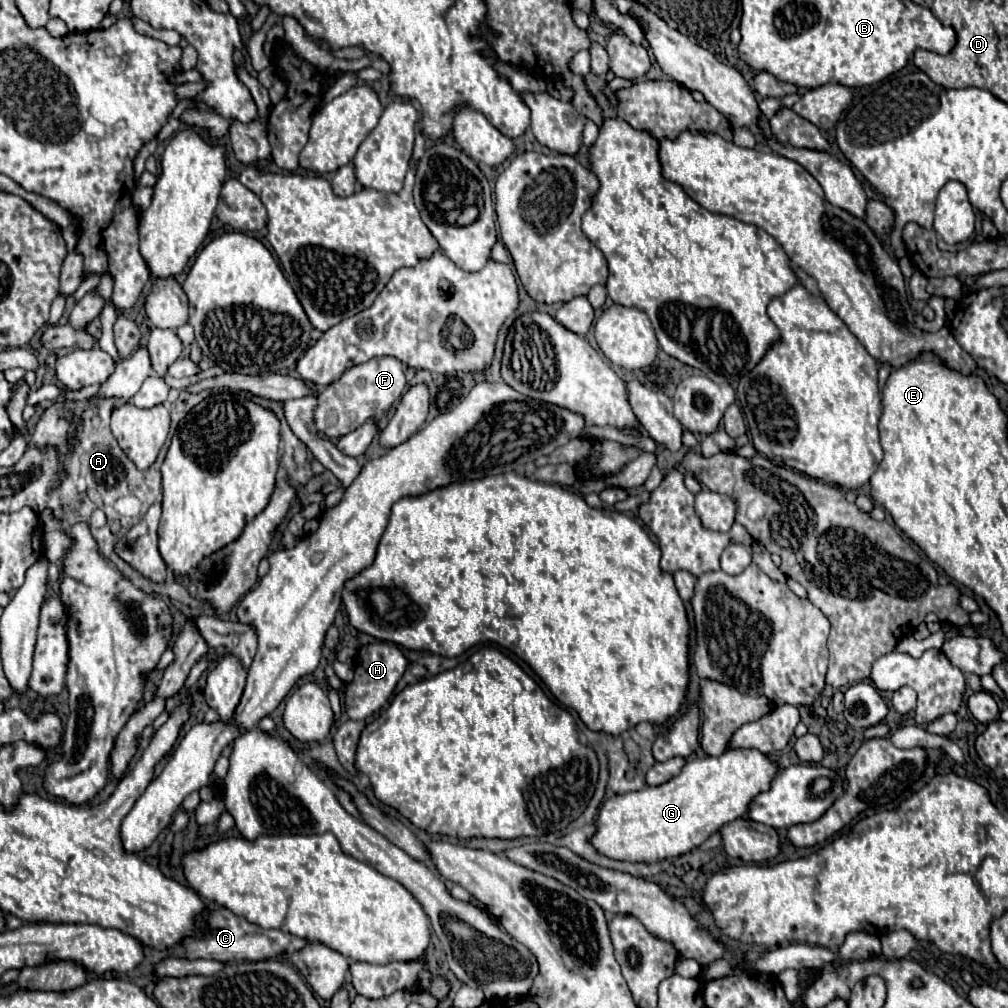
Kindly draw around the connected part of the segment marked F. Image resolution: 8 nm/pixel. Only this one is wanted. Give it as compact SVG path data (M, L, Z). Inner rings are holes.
M393 356L367 360L365 364L357 364L345 370L339 380L323 388L321 394L317 396L315 424L319 434L323 434L325 438L339 438L353 432L357 426L361 426L365 420L373 416L377 420L385 420L387 410L391 408L393 402L401 398L405 388L407 388L405 366Z

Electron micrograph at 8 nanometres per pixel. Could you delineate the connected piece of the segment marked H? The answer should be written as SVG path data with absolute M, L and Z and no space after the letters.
M373 642L373 644L361 646L357 664L355 664L355 678L343 690L347 716L351 720L363 720L363 718L371 716L373 712L377 712L391 698L405 668L407 668L407 658L399 646L395 646L391 642Z

